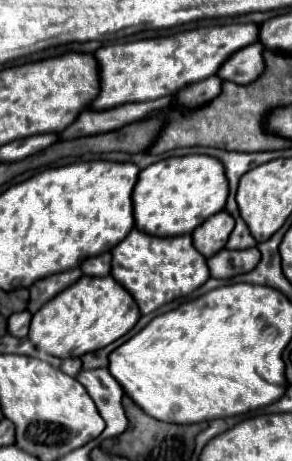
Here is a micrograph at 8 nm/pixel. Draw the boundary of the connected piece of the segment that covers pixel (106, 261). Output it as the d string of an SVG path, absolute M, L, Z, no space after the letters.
M103 253L103 255L95 255L95 257L85 259L83 265L81 265L81 271L85 275L91 275L91 277L109 275L109 271L111 271L111 255Z

